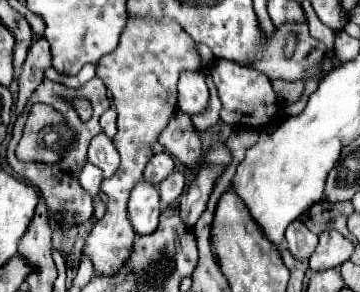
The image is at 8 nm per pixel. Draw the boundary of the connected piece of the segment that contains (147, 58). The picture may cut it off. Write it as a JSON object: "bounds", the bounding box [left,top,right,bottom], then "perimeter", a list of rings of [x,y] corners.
{"bounds":[83,16,199,276],"perimeter":[[[129,16],[117,48],[97,62],[97,76],[105,82],[107,90],[111,90],[119,114],[119,130],[113,142],[121,154],[119,170],[101,184],[101,192],[107,196],[107,212],[95,222],[83,248],[83,256],[93,262],[95,272],[101,276],[119,274],[123,262],[131,258],[135,230],[127,216],[129,192],[143,178],[143,170],[153,156],[149,146],[177,110],[177,78],[181,70],[199,70],[195,42],[175,24],[175,20],[155,20],[151,16]]]}

